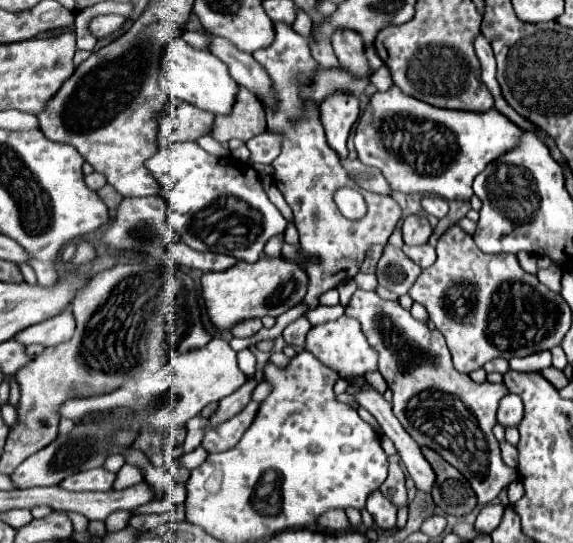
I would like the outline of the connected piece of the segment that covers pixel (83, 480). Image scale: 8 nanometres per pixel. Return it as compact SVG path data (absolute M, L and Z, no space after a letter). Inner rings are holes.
M101 467L69 475L65 481L61 481L61 487L67 491L109 491L113 487L113 481L115 473Z

